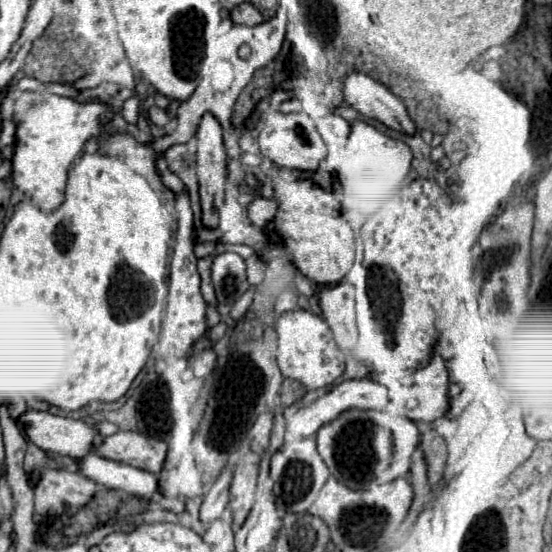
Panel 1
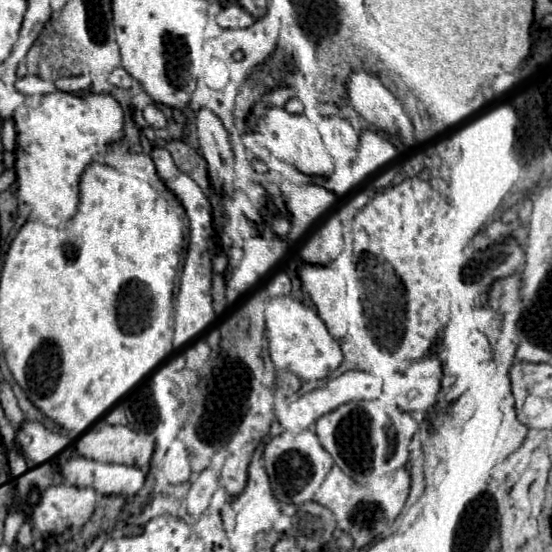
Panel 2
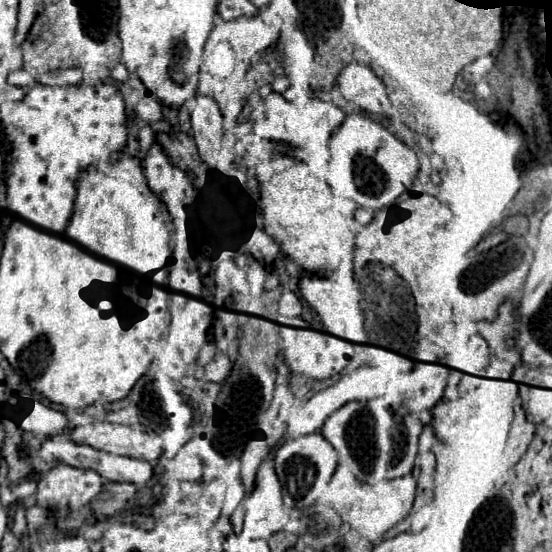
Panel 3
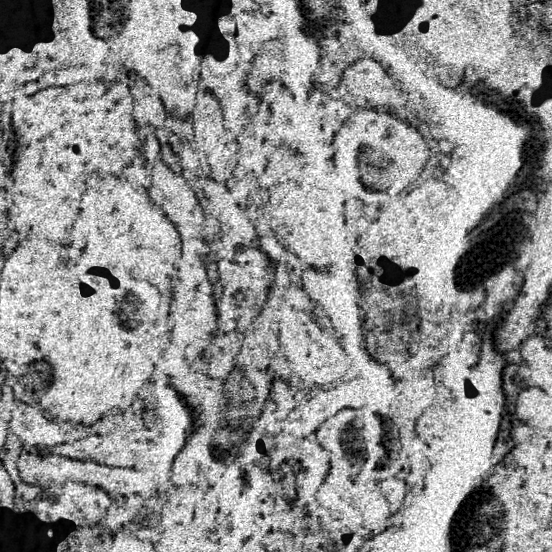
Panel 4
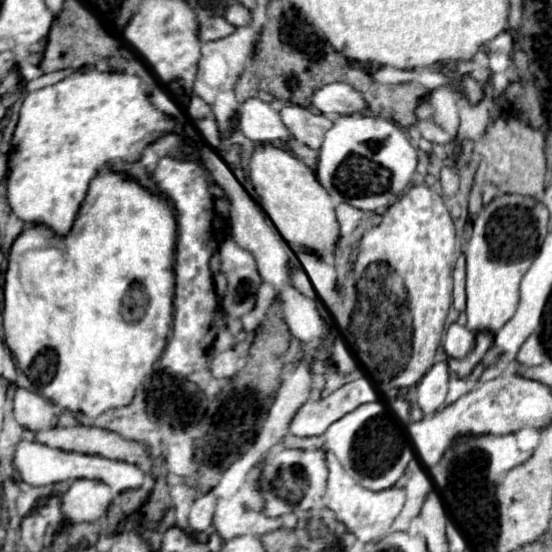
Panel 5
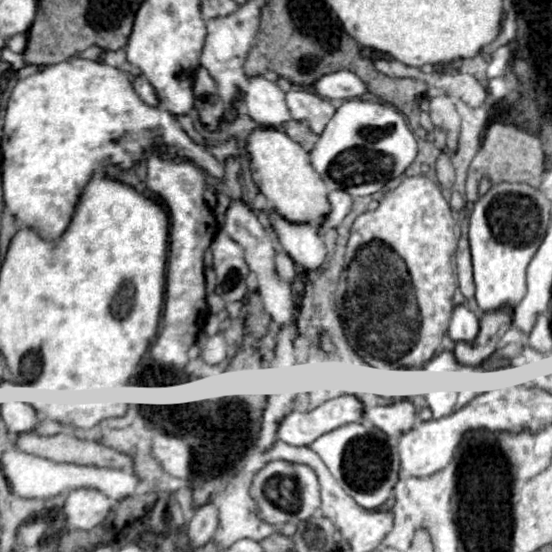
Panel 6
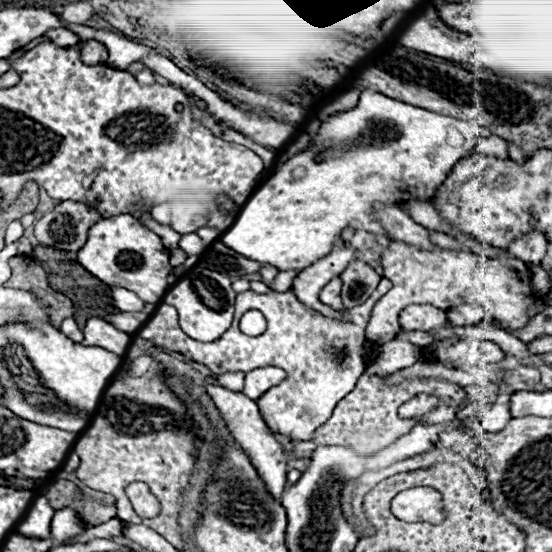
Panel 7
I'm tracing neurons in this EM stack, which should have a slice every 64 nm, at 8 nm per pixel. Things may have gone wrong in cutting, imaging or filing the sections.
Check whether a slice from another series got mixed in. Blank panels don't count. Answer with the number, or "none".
7

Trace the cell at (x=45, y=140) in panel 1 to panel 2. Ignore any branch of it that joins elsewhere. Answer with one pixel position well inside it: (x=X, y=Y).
(x=59, y=140)

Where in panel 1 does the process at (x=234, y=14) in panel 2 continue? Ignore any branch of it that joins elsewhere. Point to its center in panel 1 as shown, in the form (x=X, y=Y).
(x=246, y=14)

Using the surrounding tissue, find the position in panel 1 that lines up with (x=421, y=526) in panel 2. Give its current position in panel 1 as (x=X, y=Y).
(x=423, y=536)

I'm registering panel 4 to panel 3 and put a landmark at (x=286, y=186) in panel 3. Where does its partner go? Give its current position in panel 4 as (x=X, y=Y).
(x=291, y=192)

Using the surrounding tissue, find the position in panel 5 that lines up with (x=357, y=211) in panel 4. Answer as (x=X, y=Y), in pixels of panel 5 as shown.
(x=355, y=208)

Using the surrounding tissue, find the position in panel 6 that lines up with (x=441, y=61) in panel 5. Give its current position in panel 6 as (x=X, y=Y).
(x=445, y=62)

